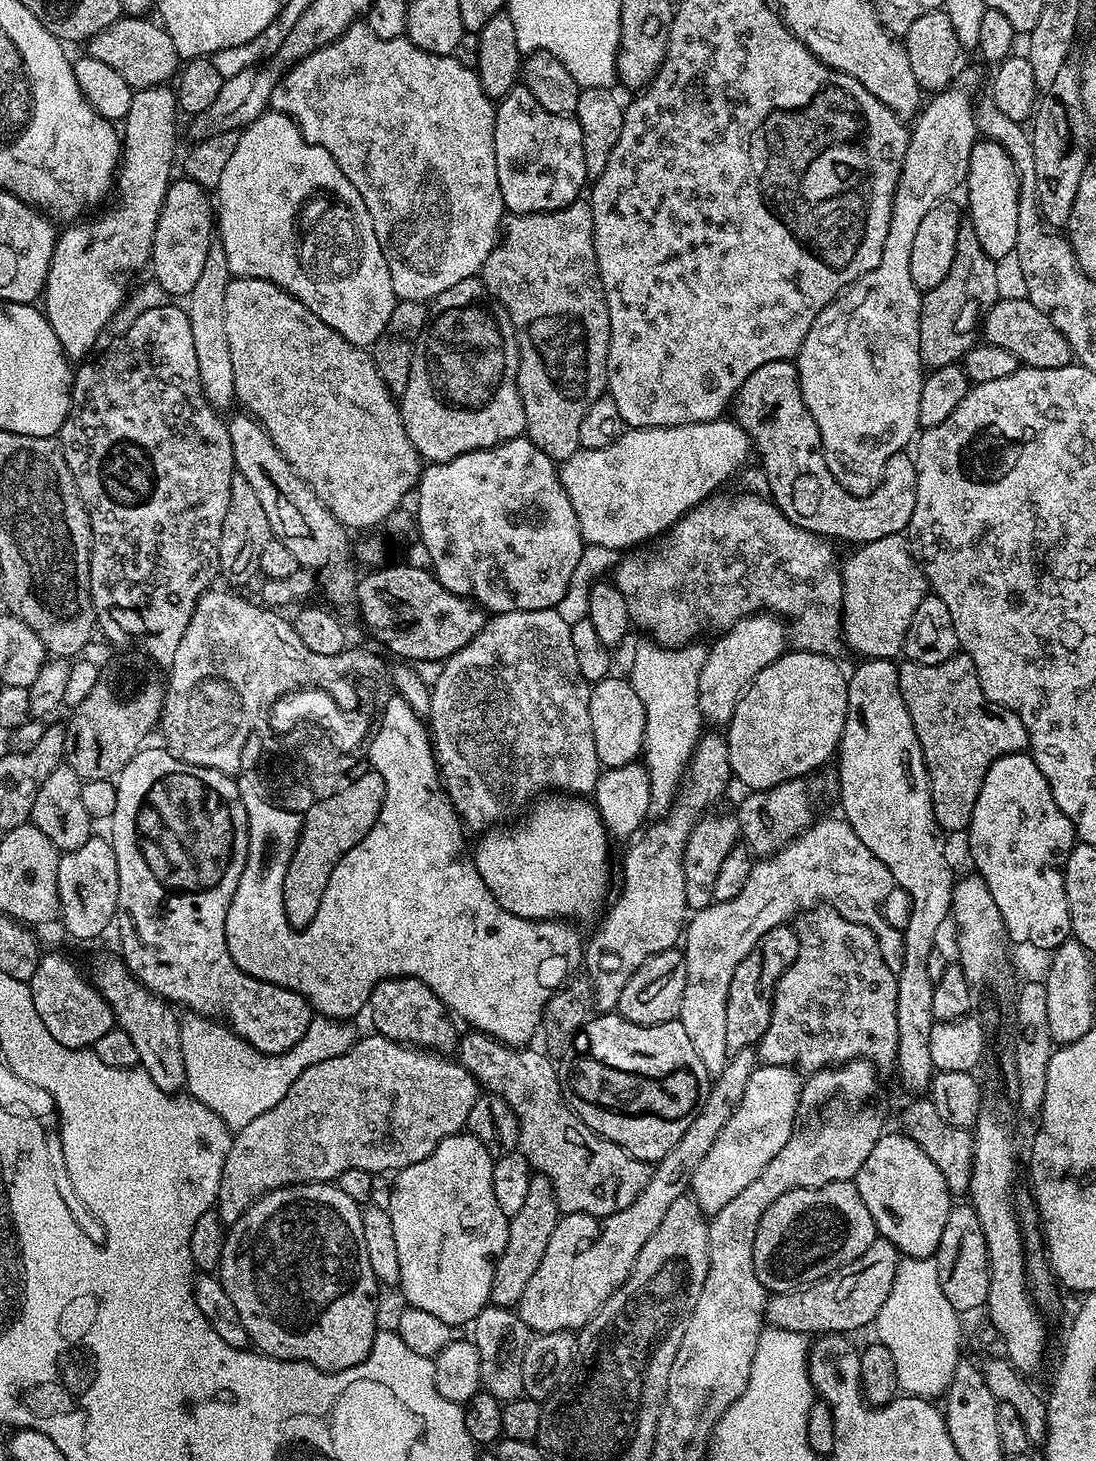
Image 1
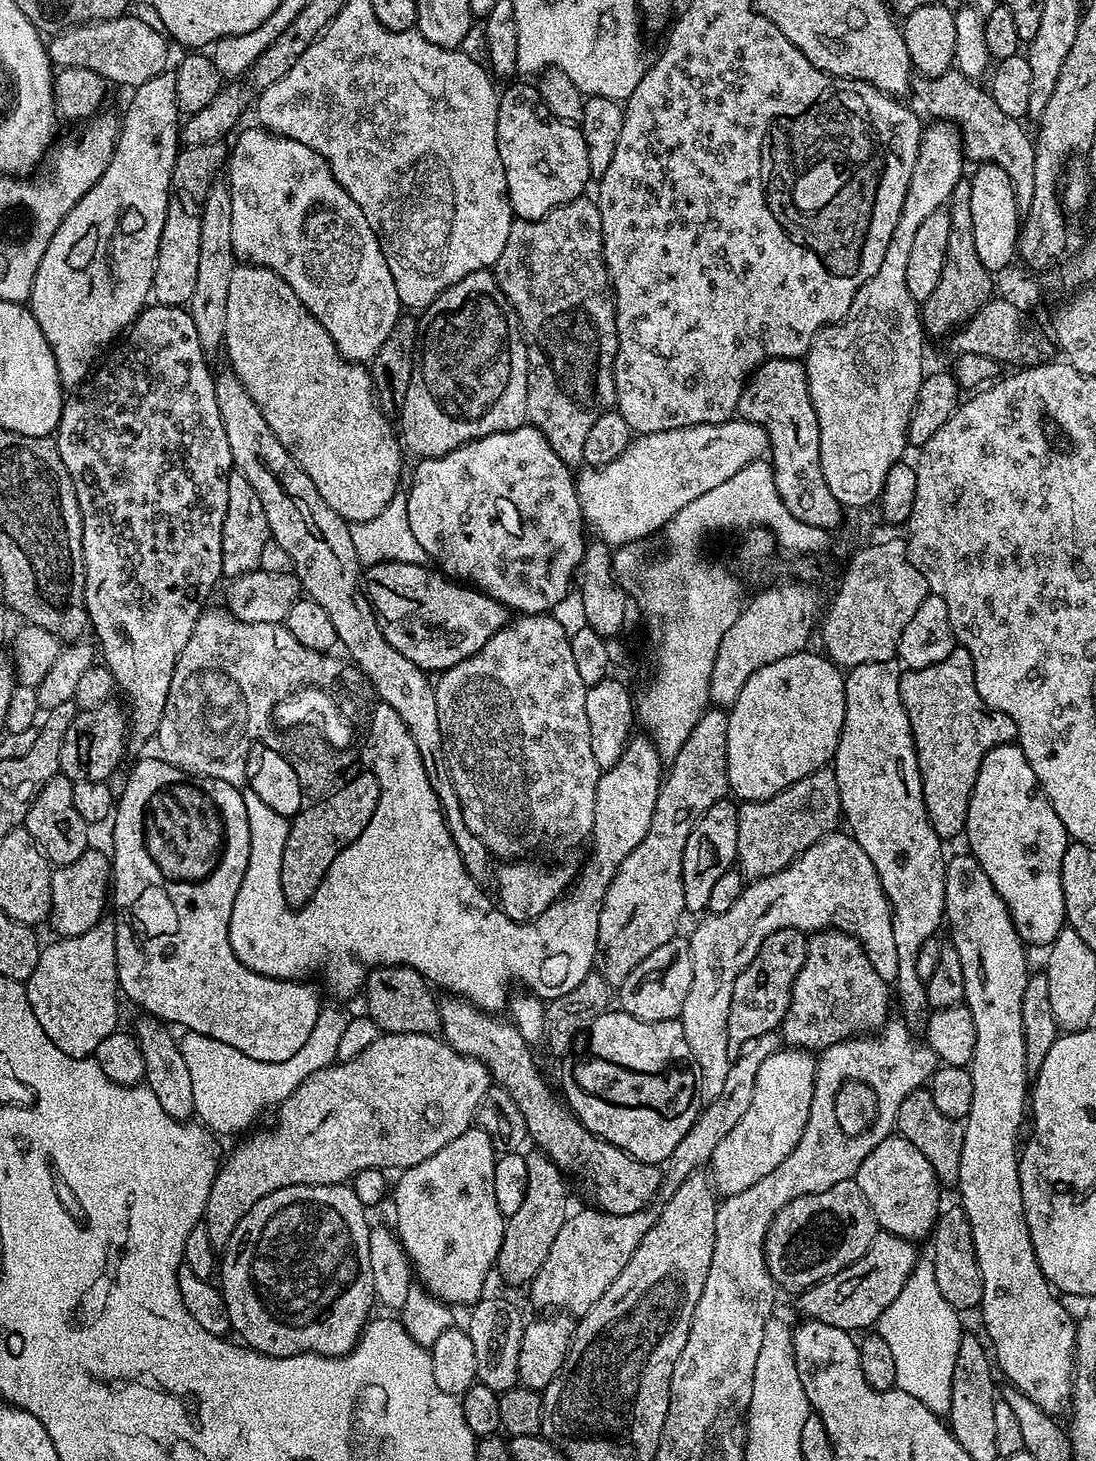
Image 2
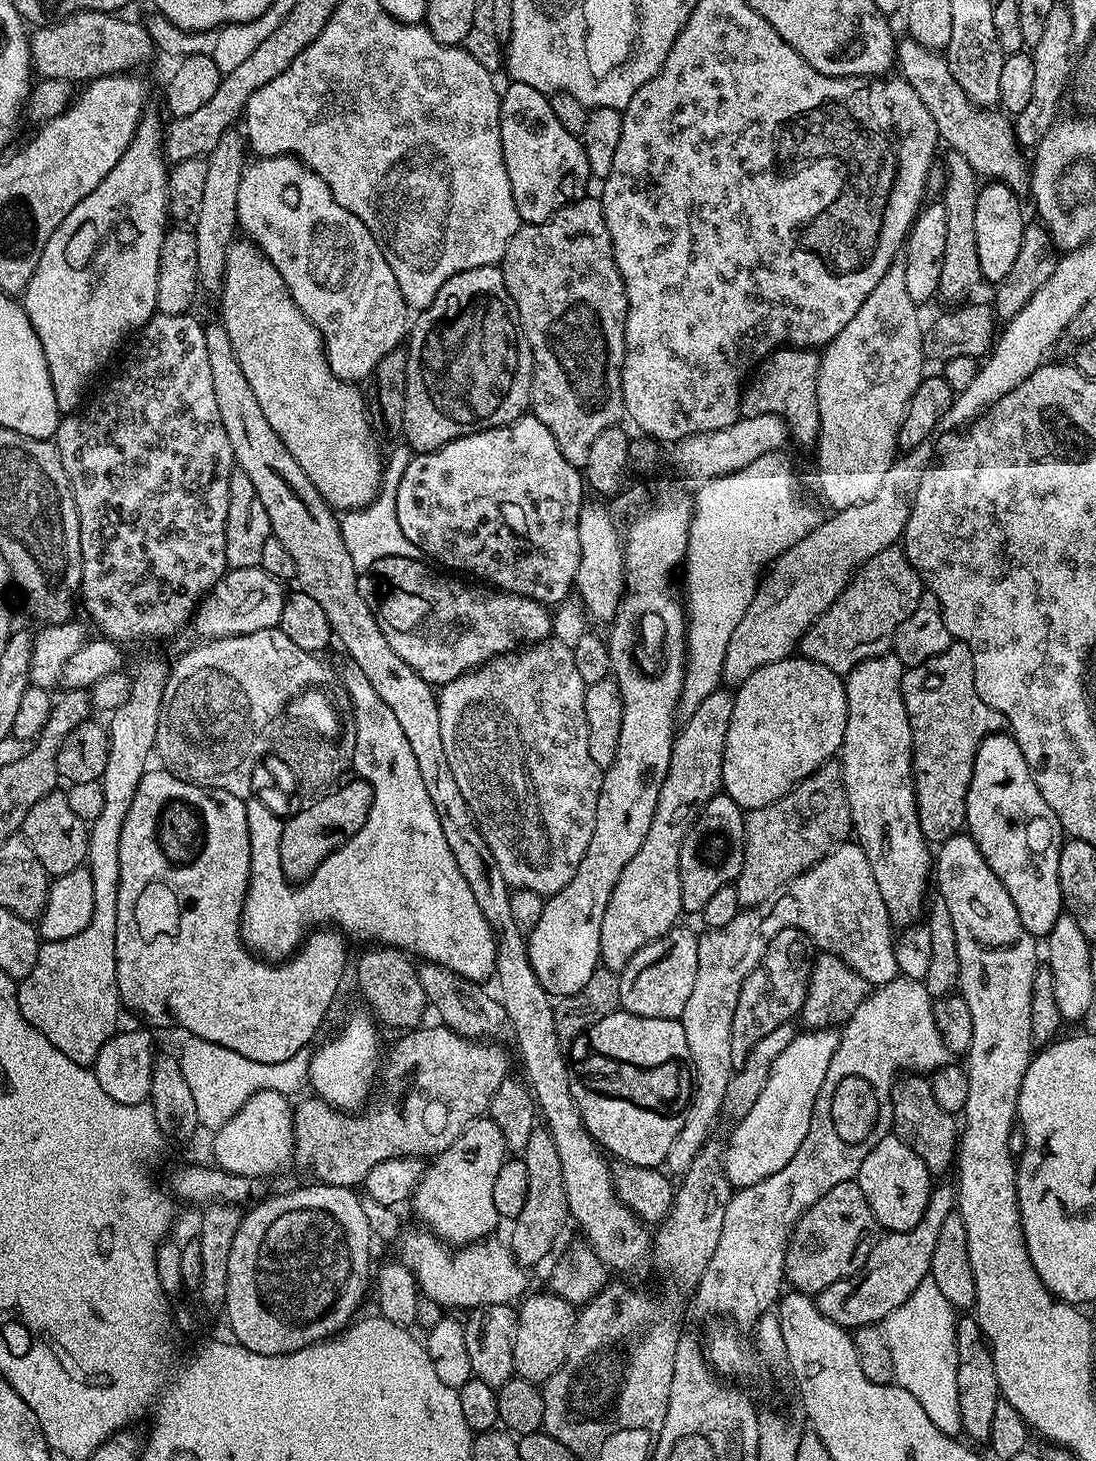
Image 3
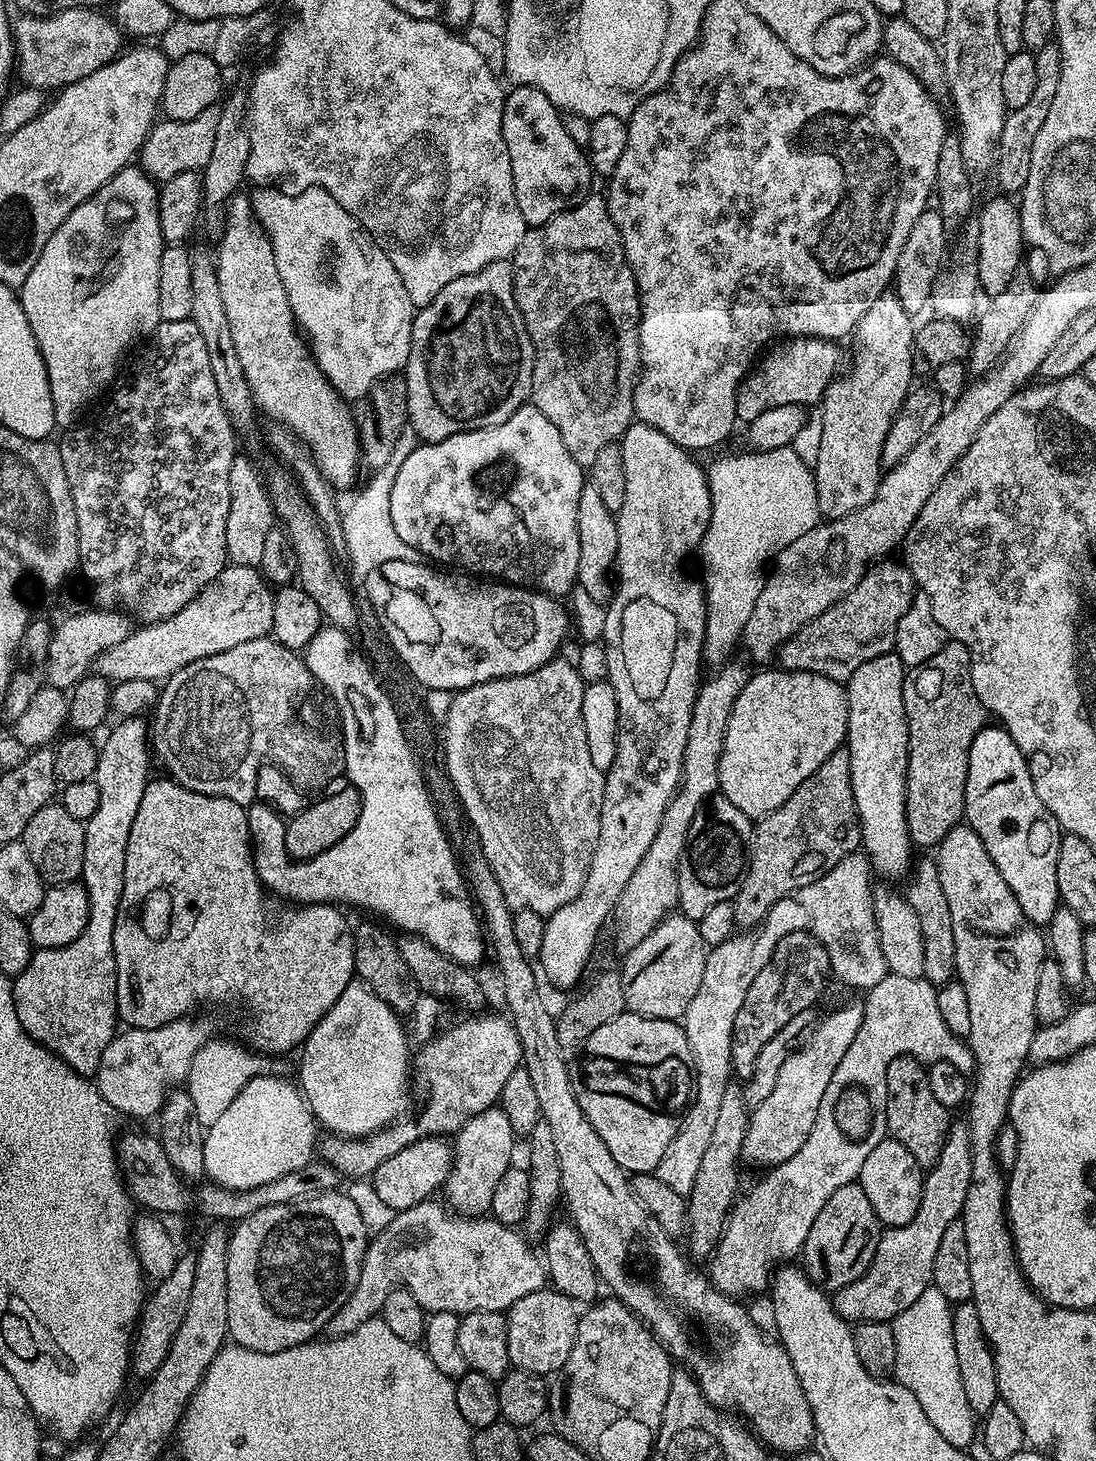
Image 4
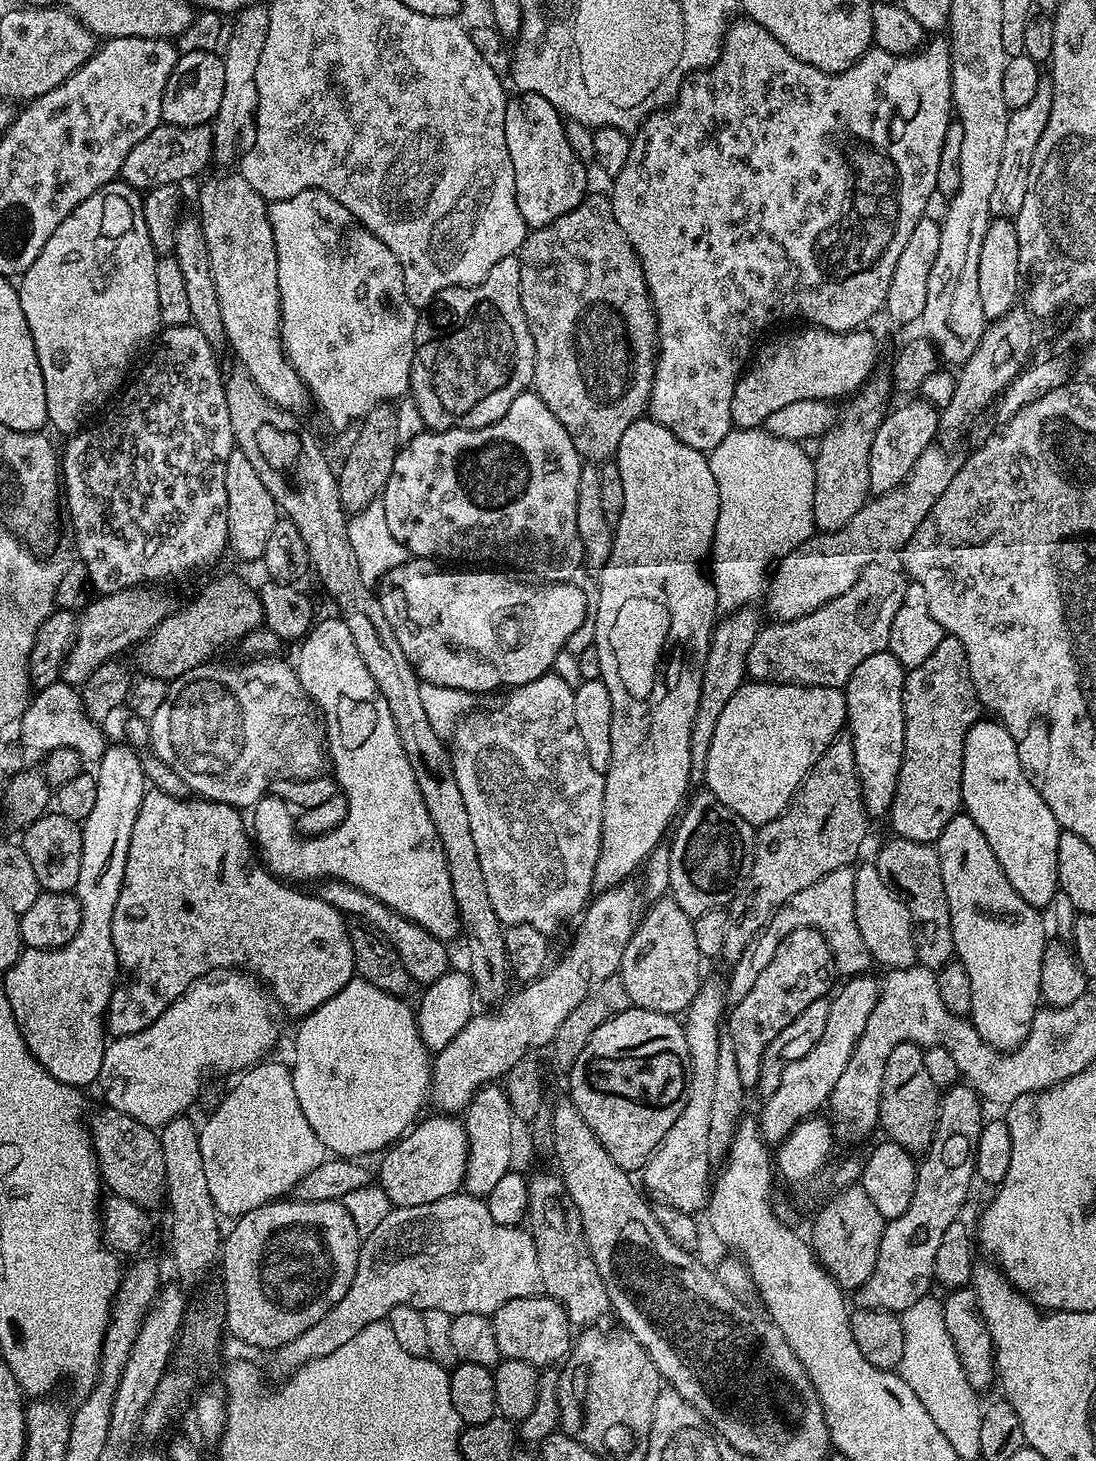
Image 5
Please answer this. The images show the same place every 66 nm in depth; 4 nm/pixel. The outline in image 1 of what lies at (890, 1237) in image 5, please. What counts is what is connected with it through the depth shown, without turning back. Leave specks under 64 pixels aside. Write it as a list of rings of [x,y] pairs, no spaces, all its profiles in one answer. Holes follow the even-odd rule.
[[[878,1238],[854,1262],[842,1266],[837,1272],[815,1280],[813,1284],[805,1284],[794,1292],[777,1292],[768,1301],[766,1320],[773,1328],[785,1328],[805,1334],[853,1334],[859,1328],[864,1328],[875,1321],[878,1310],[882,1310],[882,1302],[886,1302],[886,1294],[890,1294],[890,1286],[894,1284],[896,1264],[902,1259],[894,1245],[888,1240]]]

